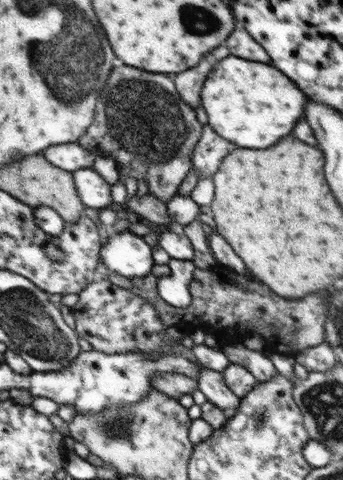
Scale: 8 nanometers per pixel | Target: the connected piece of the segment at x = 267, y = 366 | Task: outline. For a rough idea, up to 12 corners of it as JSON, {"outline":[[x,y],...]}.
{"outline":[[241,342],[221,346],[230,364],[242,366],[256,383],[276,374],[267,355]]}

